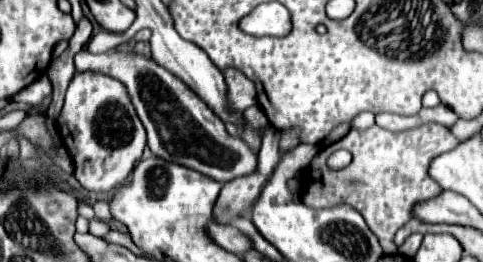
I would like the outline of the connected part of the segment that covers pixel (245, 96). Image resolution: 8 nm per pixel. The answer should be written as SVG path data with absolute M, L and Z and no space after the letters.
M223 69L223 77L229 87L229 105L233 111L245 111L257 103L255 85L239 69Z

